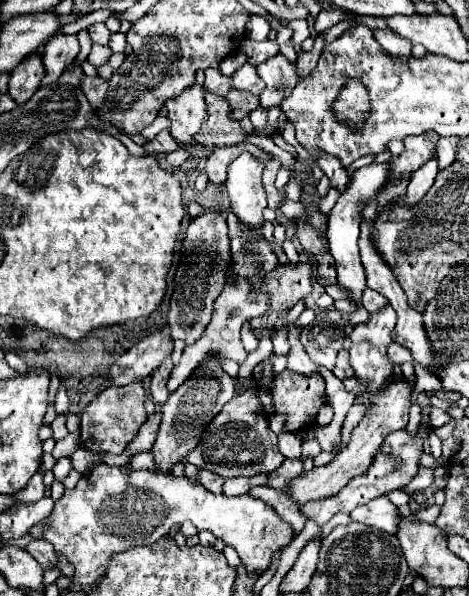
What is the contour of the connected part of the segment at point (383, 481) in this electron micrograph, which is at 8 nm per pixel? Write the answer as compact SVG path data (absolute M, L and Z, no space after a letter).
M431 405L421 407L421 425L419 425L417 435L409 435L405 429L387 435L385 445L391 447L391 453L387 453L387 455L379 453L377 459L373 461L373 465L369 467L369 471L367 471L365 475L359 475L359 477L351 479L351 481L339 491L339 495L335 495L335 497L331 497L331 499L319 499L319 501L307 503L307 505L303 507L303 513L305 513L309 519L313 519L315 523L325 525L325 523L327 523L335 513L339 513L339 511L349 513L353 507L363 505L363 503L367 503L367 501L373 499L373 497L385 495L385 493L391 491L391 489L401 489L401 487L405 487L405 485L417 475L417 471L419 471L419 457L421 457L421 453L423 453L423 441L425 441L427 435L429 435L429 413L431 413L431 409L433 409Z

